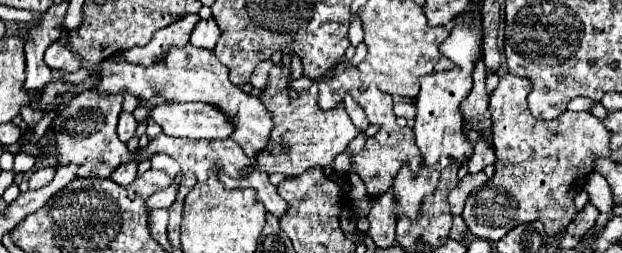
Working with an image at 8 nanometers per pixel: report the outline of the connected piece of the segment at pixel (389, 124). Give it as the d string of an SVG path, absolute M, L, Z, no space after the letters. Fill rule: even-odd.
M367 88L365 92L359 92L357 94L357 102L361 104L361 108L365 110L367 118L371 124L379 124L380 130L373 136L373 138L367 138L365 142L365 148L353 158L353 164L355 164L355 172L357 176L363 180L365 188L367 188L367 194L371 198L377 198L381 196L383 192L387 192L391 188L391 182L397 174L397 170L403 166L403 164L409 164L411 166L411 172L413 176L417 176L419 166L423 164L423 159L419 156L419 149L415 144L414 134L411 128L399 127L395 122L395 114L393 114L393 100L389 94L371 94L375 90ZM410 154L409 156L407 156ZM407 156L407 158L405 158Z

